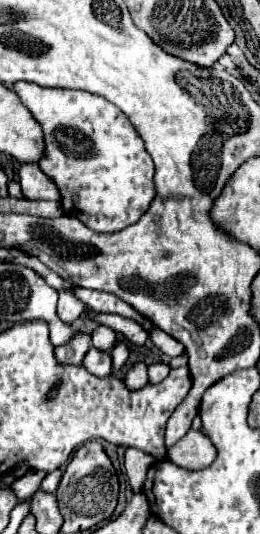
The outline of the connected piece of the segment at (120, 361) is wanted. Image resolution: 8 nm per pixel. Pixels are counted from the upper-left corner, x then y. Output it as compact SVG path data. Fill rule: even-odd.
M119 341L119 343L115 345L115 349L111 351L111 359L113 359L113 369L115 369L115 371L123 369L123 365L125 365L127 359L129 359L129 349L127 349L127 345L125 345L123 341Z

